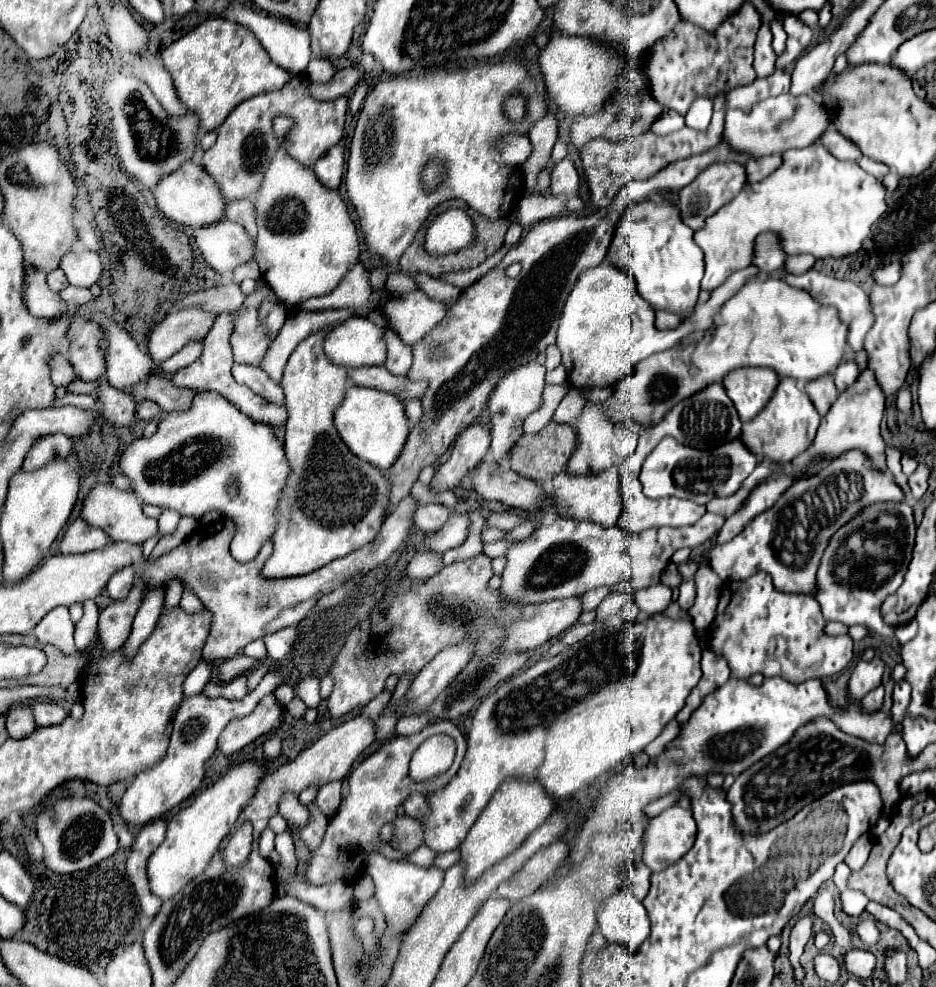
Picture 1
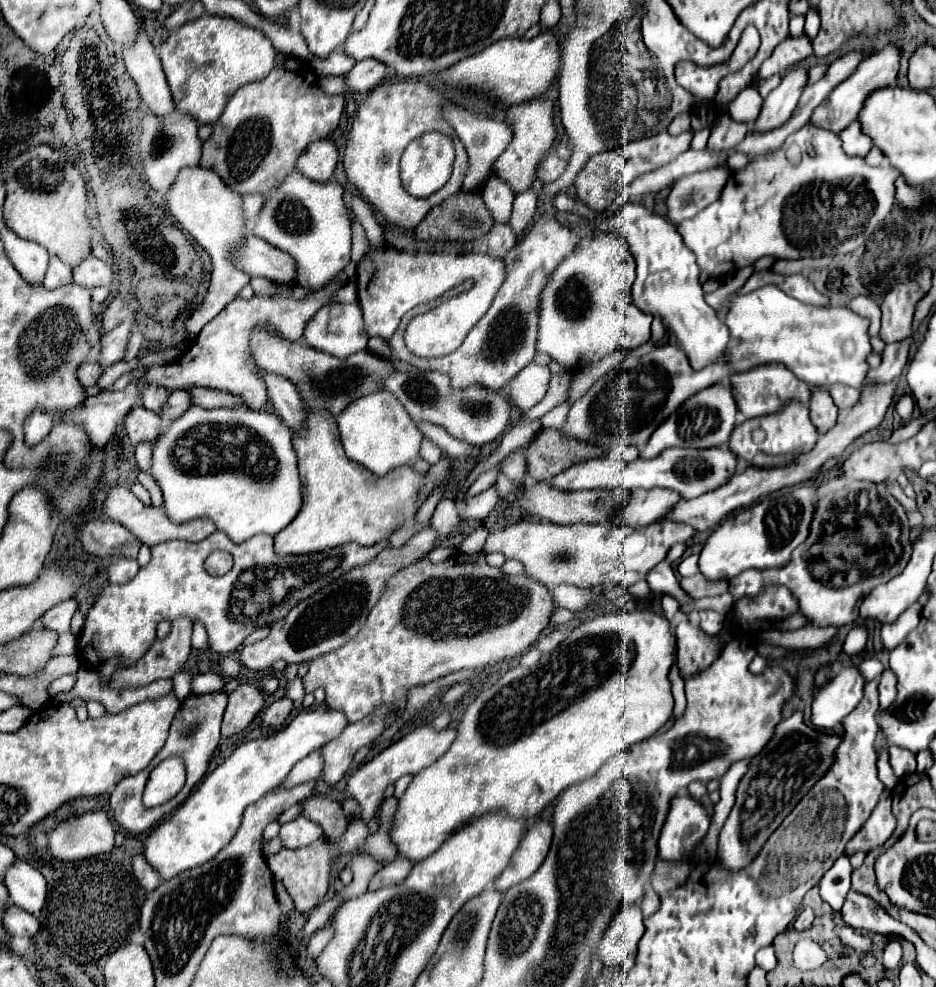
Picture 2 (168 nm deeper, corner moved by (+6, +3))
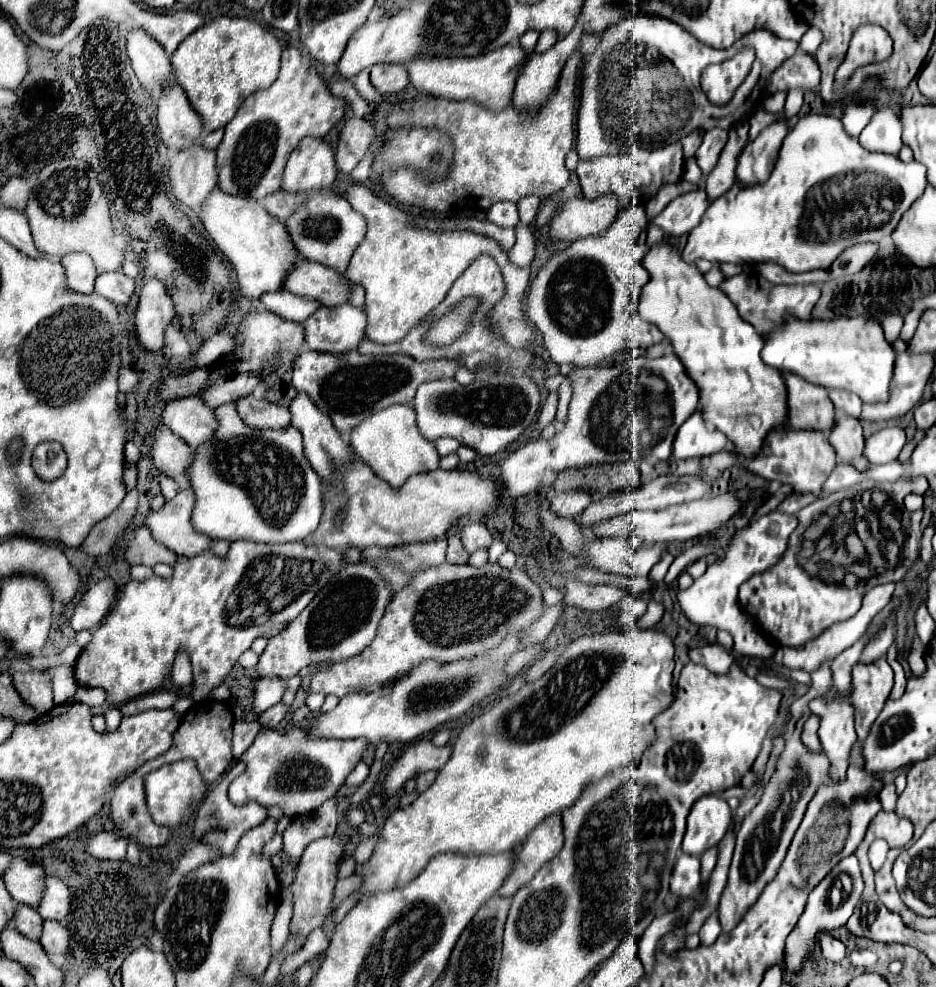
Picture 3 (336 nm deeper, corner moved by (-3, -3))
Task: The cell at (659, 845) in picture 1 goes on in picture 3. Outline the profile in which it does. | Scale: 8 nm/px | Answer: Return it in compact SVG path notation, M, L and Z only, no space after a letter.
M707 795L691 807L687 831L681 849L687 855L701 857L707 849L717 847L731 821L731 809L719 795Z

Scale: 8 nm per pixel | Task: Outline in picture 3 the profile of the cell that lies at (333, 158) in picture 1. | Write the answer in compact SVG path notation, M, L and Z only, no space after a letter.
M305 137L287 161L283 189L293 193L329 189L335 183L335 177L337 165L333 149L323 139Z

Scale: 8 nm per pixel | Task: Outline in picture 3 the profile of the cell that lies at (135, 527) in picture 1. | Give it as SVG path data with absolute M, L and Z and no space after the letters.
M191 489L181 491L175 499L167 501L167 503L163 505L163 509L159 509L159 511L149 511L147 517L145 517L145 527L151 531L151 535L153 535L155 541L163 543L169 551L173 551L173 553L177 553L177 555L193 557L193 555L203 553L205 549L211 549L211 551L215 551L217 555L223 557L223 555L227 553L227 549L229 549L229 541L213 541L213 539L209 539L207 535L197 533L197 531L191 527L189 515L191 515L193 501L195 501L195 497L193 497L193 491L191 491Z

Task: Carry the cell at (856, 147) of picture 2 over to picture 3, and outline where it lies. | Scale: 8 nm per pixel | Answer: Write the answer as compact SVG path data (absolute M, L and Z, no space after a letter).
M881 109L875 113L869 125L861 131L859 143L863 143L871 153L895 155L903 145L899 113L893 109Z

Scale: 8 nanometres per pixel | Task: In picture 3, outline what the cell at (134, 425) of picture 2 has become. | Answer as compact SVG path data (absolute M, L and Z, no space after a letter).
M161 425L155 429L155 435L153 435L151 459L161 473L173 479L181 479L183 471L191 463L191 449L171 429Z

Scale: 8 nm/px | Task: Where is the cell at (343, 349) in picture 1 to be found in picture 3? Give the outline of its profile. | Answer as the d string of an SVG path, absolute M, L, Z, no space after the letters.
M321 307L305 321L305 343L313 351L341 355L359 347L365 325L367 317L359 307Z

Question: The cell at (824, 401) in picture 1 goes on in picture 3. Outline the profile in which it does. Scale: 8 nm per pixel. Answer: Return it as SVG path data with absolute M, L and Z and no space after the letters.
M837 415L835 427L829 433L829 443L835 447L839 461L851 463L857 469L867 469L867 461L861 457L865 439L859 419L851 415Z

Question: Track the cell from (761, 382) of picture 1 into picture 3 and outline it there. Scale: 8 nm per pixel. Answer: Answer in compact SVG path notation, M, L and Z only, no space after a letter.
M783 373L783 379L787 387L789 427L829 431L835 423L835 413L827 391L793 373Z

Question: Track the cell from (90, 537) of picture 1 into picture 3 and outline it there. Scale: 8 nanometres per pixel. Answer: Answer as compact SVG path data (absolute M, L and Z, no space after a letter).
M139 527L135 535L129 541L129 547L125 551L125 561L131 565L147 565L153 567L157 563L175 563L175 553L165 549L161 543L157 543L147 527Z

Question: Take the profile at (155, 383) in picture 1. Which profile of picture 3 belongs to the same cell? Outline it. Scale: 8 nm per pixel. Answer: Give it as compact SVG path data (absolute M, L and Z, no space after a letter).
M247 395L239 401L235 401L235 407L237 407L239 417L249 427L255 427L255 429L265 429L265 427L281 429L291 423L289 409L269 403L267 399L257 397L257 395Z

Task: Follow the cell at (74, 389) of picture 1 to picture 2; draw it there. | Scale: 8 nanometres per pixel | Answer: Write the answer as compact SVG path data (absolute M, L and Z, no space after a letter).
M132 359L132 361L120 361L120 363L114 363L112 367L104 369L104 373L102 373L100 381L98 381L98 387L100 387L100 389L110 389L110 387L114 385L114 381L116 381L122 373L134 369L136 365L138 365L138 363L136 363L134 359Z

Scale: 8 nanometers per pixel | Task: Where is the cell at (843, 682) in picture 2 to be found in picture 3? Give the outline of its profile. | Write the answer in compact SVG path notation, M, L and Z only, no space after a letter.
M813 699L809 703L811 713L819 715L819 739L825 755L831 759L829 777L843 779L847 771L847 759L851 745L857 741L853 729L855 707L847 701L823 701Z

